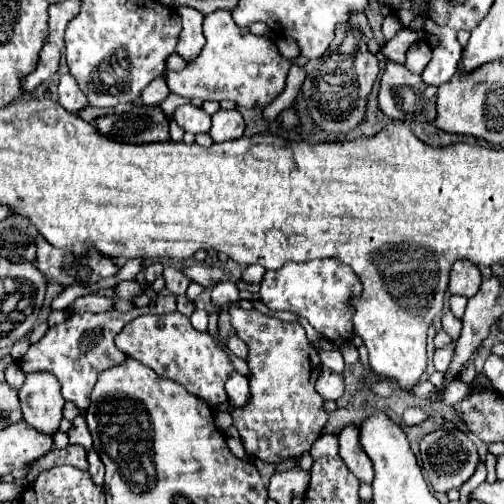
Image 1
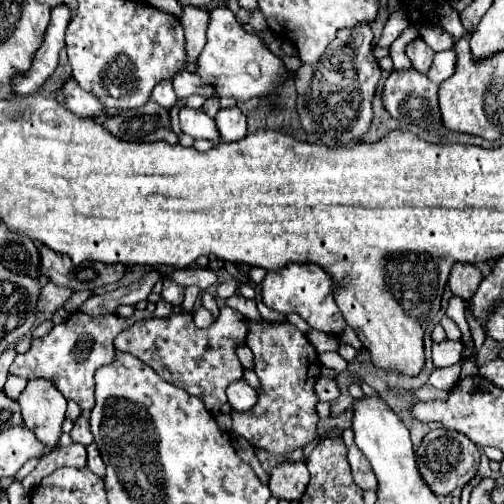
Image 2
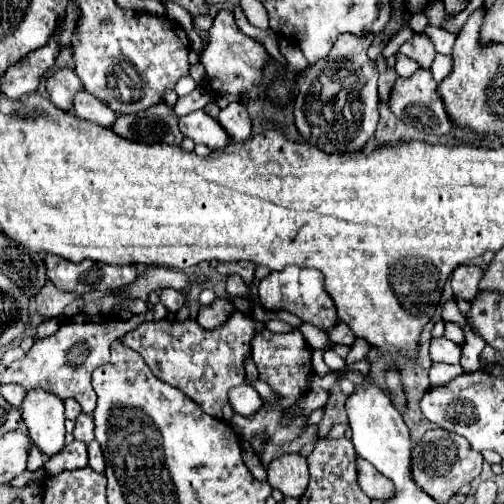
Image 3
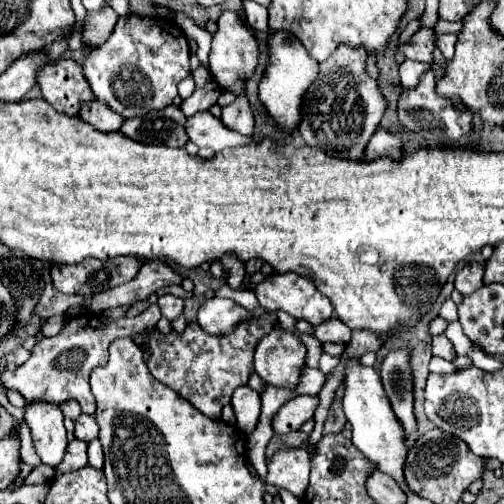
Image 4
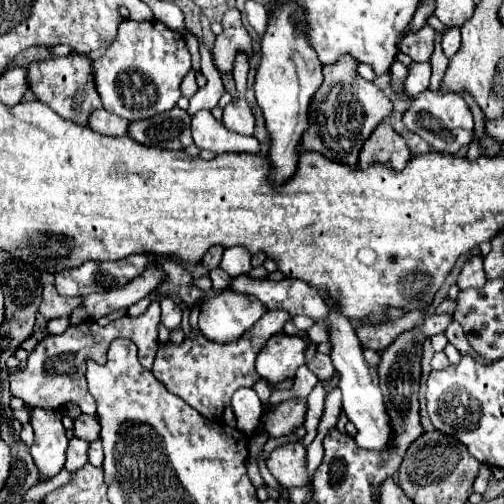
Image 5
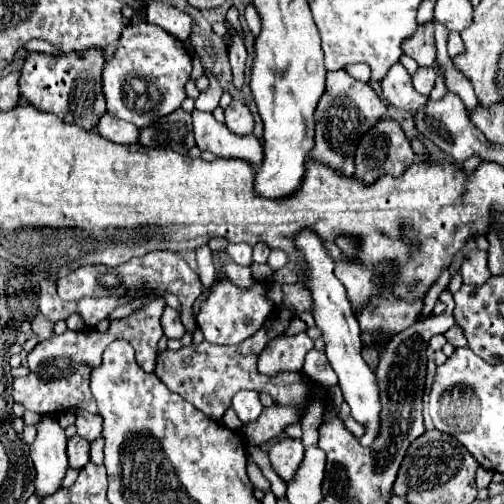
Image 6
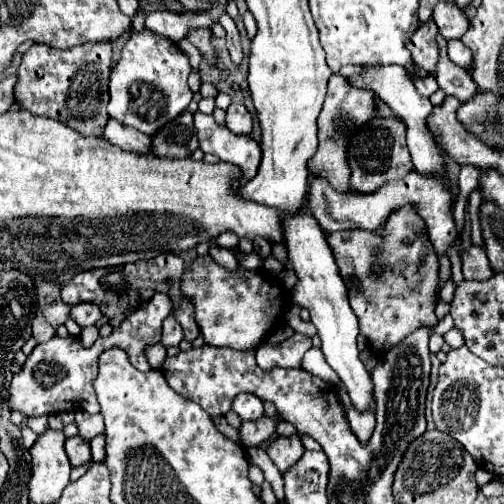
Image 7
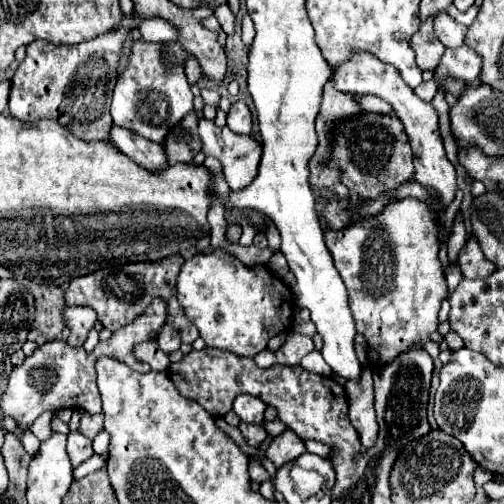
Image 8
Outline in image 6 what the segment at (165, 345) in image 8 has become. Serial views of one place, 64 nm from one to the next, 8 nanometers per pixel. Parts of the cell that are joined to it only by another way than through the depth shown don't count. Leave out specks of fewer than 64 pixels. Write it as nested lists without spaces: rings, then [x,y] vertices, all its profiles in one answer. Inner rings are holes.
[[[166,306],[164,308],[164,316],[162,316],[162,328],[164,328],[164,334],[168,338],[182,338],[182,334],[186,332],[182,322],[180,322],[180,312]]]

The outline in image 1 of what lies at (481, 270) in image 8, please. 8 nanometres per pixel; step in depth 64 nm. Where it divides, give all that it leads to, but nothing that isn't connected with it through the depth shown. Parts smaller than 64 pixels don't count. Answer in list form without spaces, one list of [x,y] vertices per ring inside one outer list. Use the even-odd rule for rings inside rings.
[[[458,260],[458,262],[454,262],[454,266],[450,270],[448,292],[472,298],[478,292],[480,282],[482,282],[482,274],[480,274],[478,266],[470,260]]]

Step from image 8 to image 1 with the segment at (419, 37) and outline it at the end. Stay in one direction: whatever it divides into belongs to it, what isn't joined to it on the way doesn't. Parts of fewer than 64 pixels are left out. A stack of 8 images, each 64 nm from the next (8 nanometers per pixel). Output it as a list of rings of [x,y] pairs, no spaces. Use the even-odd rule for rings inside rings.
[[[420,40],[420,42],[416,42],[416,44],[412,44],[412,46],[408,48],[404,66],[406,66],[410,72],[420,74],[420,72],[428,66],[430,60],[432,60],[432,48],[430,48],[424,40]]]

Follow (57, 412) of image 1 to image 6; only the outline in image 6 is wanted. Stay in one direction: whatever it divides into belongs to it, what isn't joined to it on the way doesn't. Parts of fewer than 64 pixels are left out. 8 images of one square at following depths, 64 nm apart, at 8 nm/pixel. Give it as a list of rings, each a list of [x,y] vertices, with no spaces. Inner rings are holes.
[[[40,414],[36,430],[38,434],[30,446],[30,456],[36,468],[36,496],[46,498],[60,488],[68,470],[66,436],[56,414]]]

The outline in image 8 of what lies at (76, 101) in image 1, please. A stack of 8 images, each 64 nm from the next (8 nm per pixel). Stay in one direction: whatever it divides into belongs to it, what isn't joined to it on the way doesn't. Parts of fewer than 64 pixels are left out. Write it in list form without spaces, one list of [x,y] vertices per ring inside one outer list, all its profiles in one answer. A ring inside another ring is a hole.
[[[112,124],[110,142],[116,148],[120,148],[120,152],[124,152],[128,158],[132,158],[136,164],[148,170],[158,172],[162,168],[168,168],[168,162],[164,158],[164,148],[160,144],[152,144],[152,140],[144,140],[142,136],[136,136],[126,128]]]

